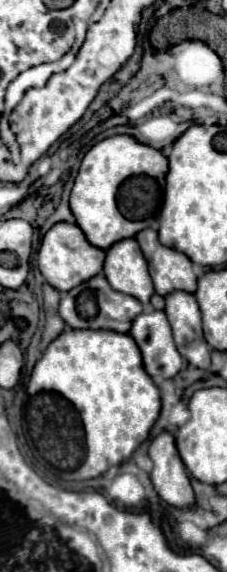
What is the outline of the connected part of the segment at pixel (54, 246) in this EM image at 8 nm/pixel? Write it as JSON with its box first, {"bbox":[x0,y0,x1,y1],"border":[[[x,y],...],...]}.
{"bbox":[38,222,104,292],"border":[[[60,222],[54,224],[38,250],[38,268],[42,272],[42,276],[46,278],[46,282],[50,286],[54,286],[58,292],[66,292],[72,290],[74,286],[80,286],[82,282],[86,282],[86,278],[92,278],[94,274],[102,272],[102,264],[104,264],[104,250],[92,246],[84,232],[76,226],[76,224],[68,224],[68,222]]]}

